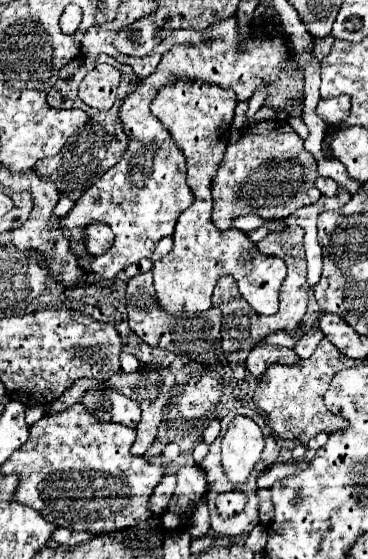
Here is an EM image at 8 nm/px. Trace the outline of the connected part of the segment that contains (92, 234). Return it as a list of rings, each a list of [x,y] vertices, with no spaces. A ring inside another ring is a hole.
[[[92,224],[90,228],[86,228],[86,246],[92,256],[104,254],[112,246],[112,240],[114,232],[104,224]]]

